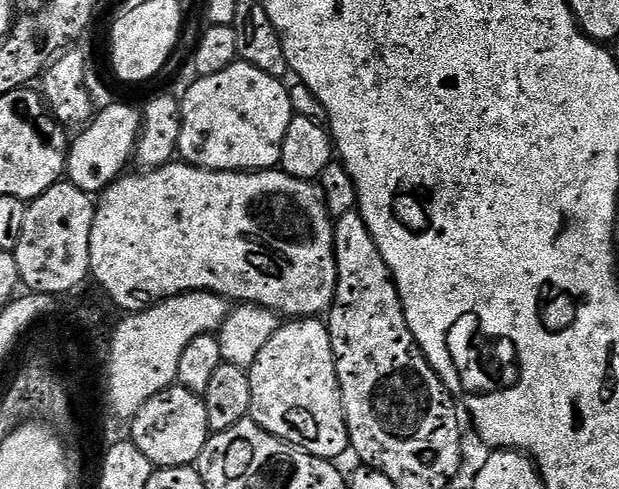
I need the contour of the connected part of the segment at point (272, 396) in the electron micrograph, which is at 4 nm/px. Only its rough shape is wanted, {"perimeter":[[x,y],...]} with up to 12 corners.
{"perimeter":[[288,319],[248,370],[251,420],[310,455],[350,449],[323,320]]}

